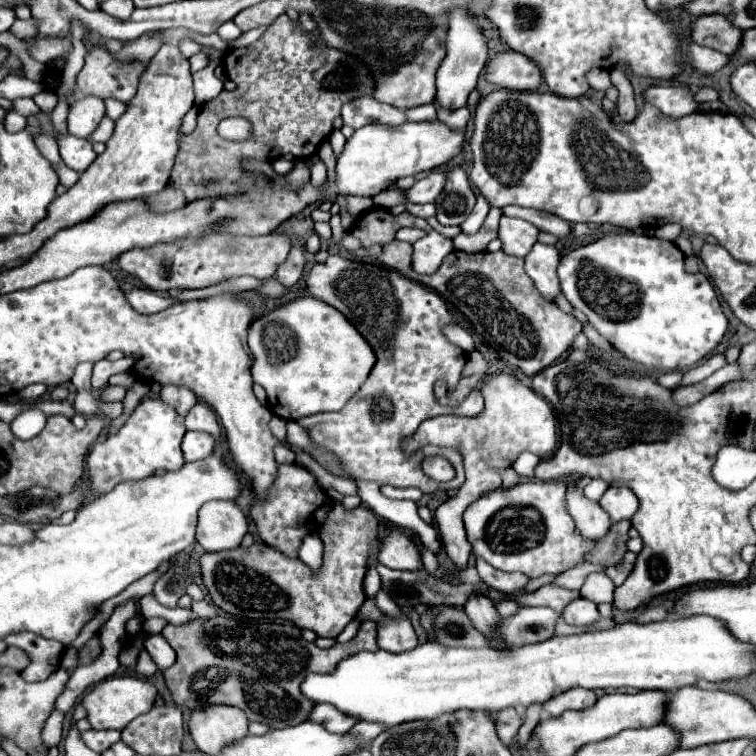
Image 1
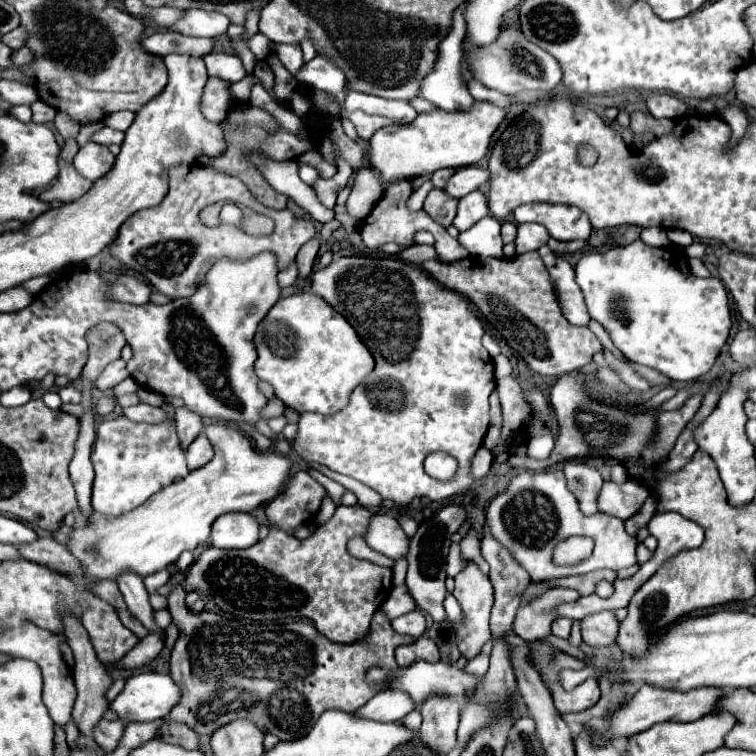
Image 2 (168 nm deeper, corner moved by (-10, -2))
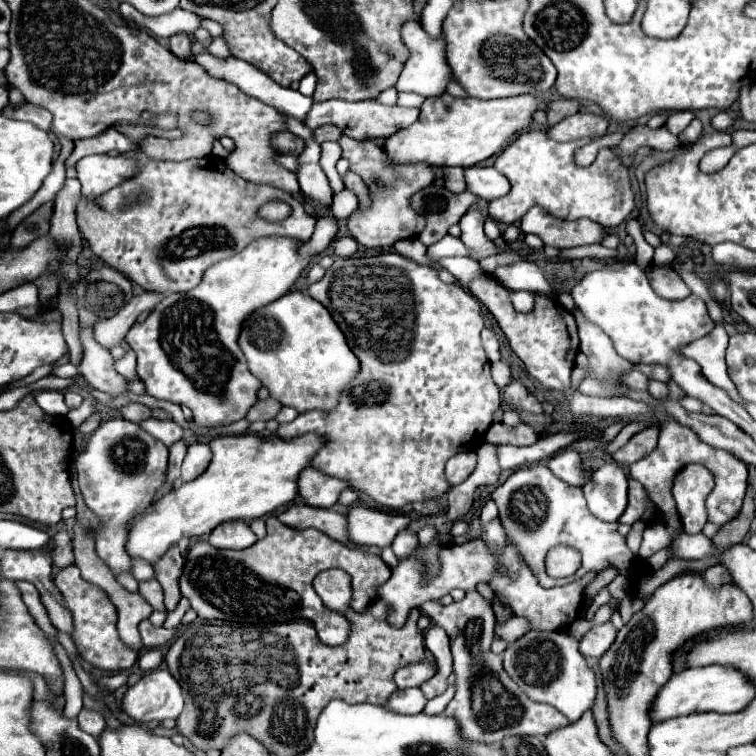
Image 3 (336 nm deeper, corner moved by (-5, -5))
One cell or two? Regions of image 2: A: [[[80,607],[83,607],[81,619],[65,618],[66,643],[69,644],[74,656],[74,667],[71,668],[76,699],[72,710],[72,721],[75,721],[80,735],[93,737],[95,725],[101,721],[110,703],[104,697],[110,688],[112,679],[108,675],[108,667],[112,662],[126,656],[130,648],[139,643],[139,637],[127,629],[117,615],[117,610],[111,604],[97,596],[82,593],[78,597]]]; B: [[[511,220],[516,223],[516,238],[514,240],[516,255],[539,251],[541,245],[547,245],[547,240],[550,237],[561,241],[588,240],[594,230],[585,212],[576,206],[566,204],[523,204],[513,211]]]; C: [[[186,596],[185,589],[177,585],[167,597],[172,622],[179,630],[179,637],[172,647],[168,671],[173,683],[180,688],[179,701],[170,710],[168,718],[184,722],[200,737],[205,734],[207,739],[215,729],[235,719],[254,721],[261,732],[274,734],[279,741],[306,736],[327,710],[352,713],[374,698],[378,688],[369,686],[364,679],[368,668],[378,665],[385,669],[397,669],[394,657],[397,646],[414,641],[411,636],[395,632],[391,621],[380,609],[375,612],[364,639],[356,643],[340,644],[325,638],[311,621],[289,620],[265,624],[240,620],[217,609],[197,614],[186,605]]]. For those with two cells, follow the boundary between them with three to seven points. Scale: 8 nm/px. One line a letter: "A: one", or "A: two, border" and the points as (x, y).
A: two, border (80, 619), (79, 621), (86, 631), (94, 654), (103, 664), (108, 666)
B: two, border (516, 223), (540, 223), (545, 228), (549, 237)
C: one

